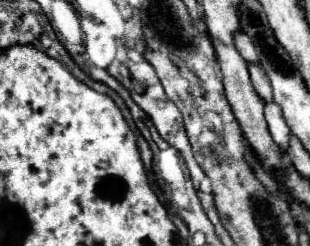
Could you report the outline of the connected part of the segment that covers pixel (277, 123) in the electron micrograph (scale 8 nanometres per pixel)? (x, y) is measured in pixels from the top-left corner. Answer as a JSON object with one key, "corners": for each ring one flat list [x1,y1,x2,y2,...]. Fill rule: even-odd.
{"corners":[[266,103,264,115,266,115,266,123,268,123,268,129,270,129,272,139,280,145,282,151,286,151,288,149,288,139,290,139,290,129,284,123,284,117,282,117,280,107,276,103]]}

